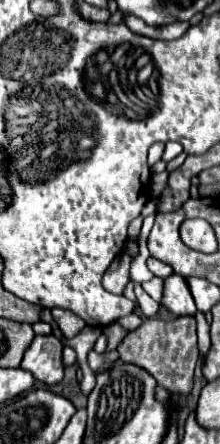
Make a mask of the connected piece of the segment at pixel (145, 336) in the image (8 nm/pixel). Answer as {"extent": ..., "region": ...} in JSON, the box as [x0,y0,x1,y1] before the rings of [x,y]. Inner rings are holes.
{"extent":[118,281,200,395],"region":[[[134,281],[128,283],[124,295],[134,301],[134,305],[136,305],[134,313],[142,319],[142,325],[136,331],[128,333],[126,339],[120,343],[120,347],[118,347],[120,359],[124,363],[132,363],[132,365],[152,373],[152,377],[158,383],[162,383],[162,387],[166,387],[172,395],[188,395],[192,389],[194,367],[200,357],[198,343],[196,343],[196,319],[194,317],[178,317],[174,321],[162,321],[162,319],[148,321],[148,317],[144,317],[138,307],[132,285],[134,285]]]}

